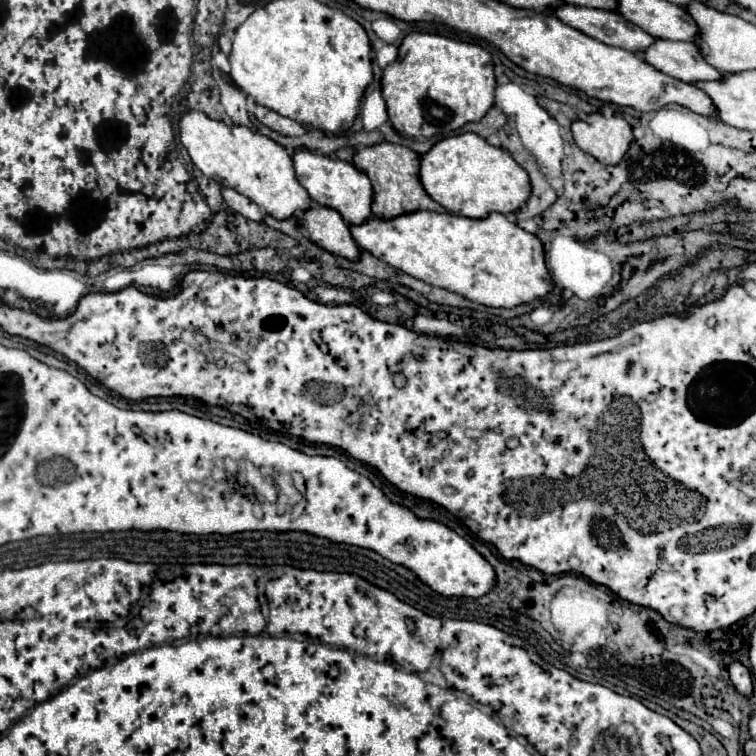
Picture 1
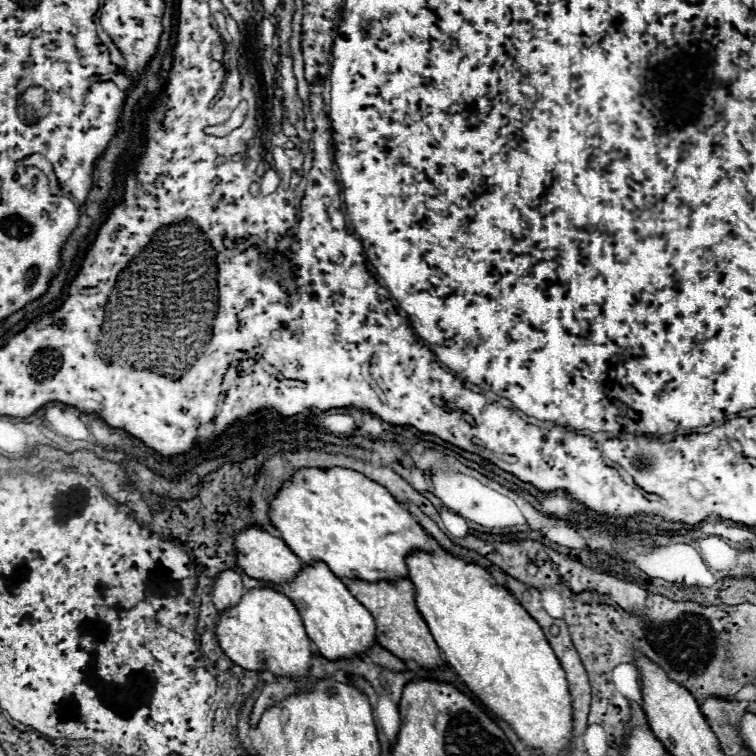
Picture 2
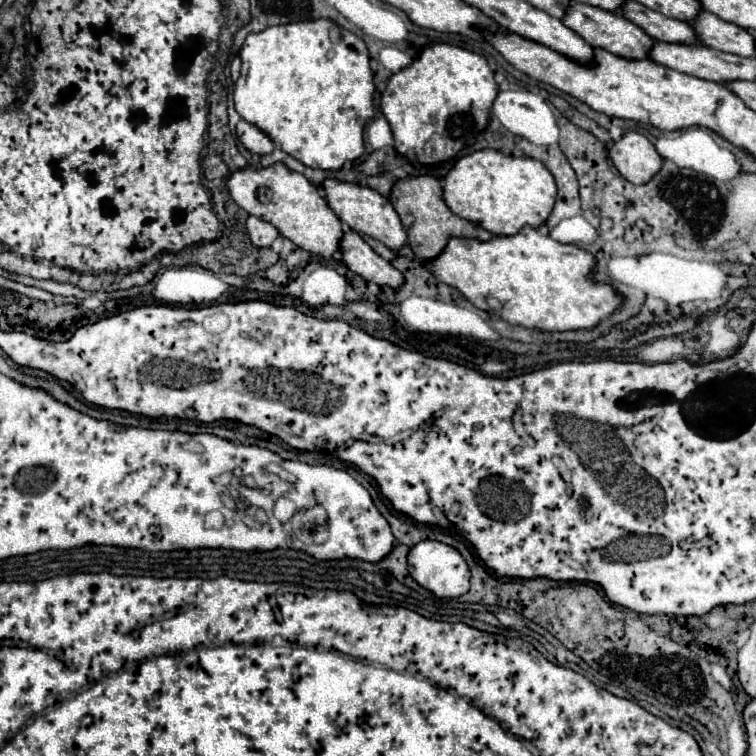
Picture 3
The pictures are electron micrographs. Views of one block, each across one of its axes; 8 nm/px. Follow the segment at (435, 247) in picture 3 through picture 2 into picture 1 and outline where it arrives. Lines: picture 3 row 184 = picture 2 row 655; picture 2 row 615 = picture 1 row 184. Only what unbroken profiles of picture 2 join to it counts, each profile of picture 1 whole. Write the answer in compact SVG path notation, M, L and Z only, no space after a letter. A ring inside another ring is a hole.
M380 142L374 146L364 146L358 150L352 158L352 164L364 172L372 182L372 214L380 218L392 218L400 216L404 212L414 210L434 210L434 212L446 212L440 204L436 204L422 188L418 180L418 154L410 150L408 146L392 144L392 142Z

